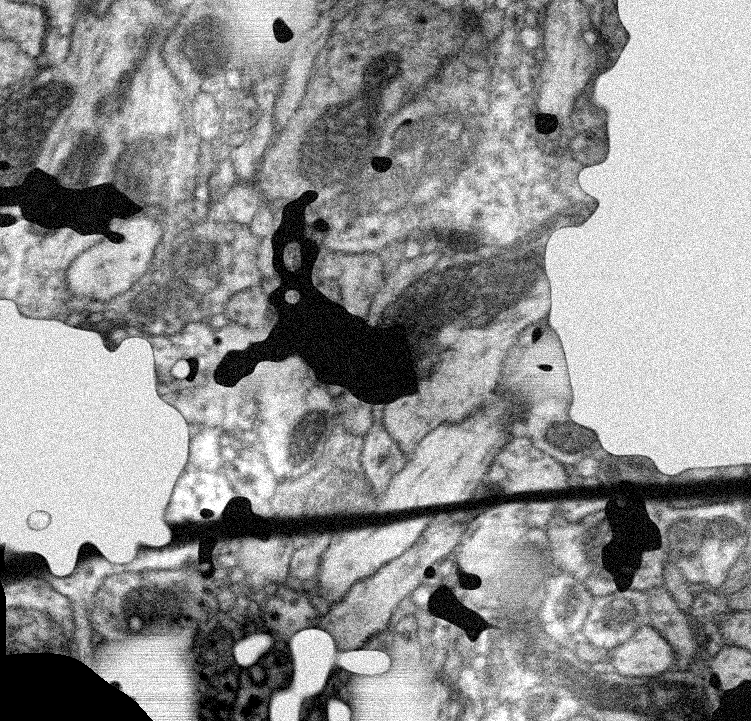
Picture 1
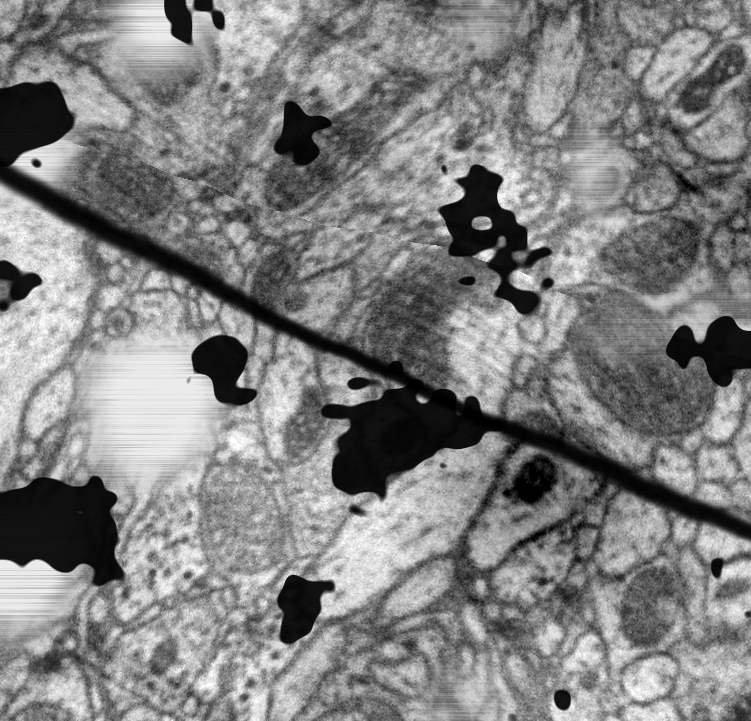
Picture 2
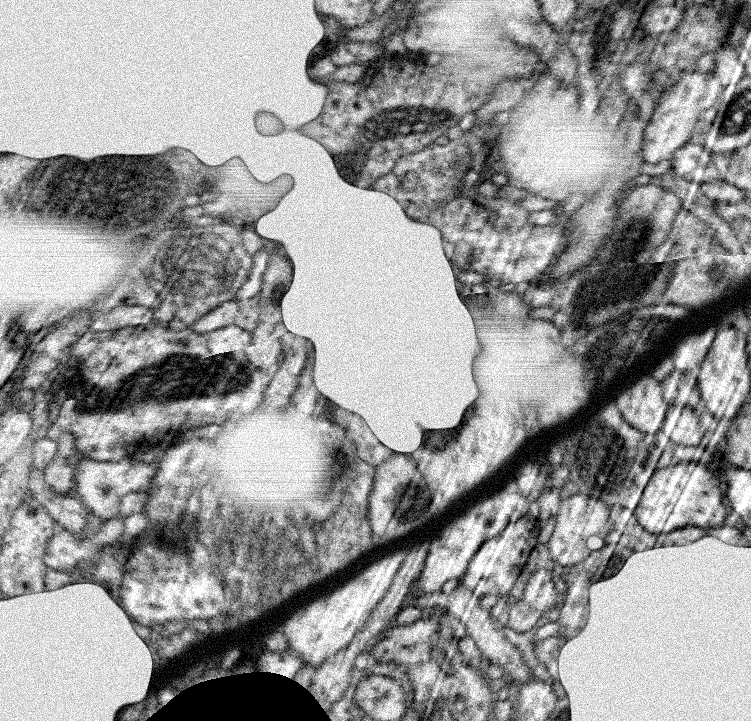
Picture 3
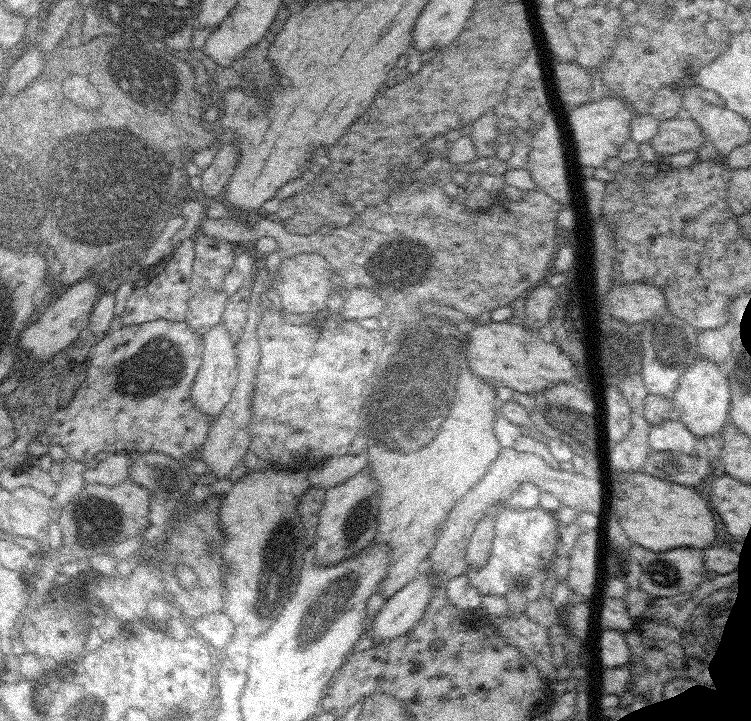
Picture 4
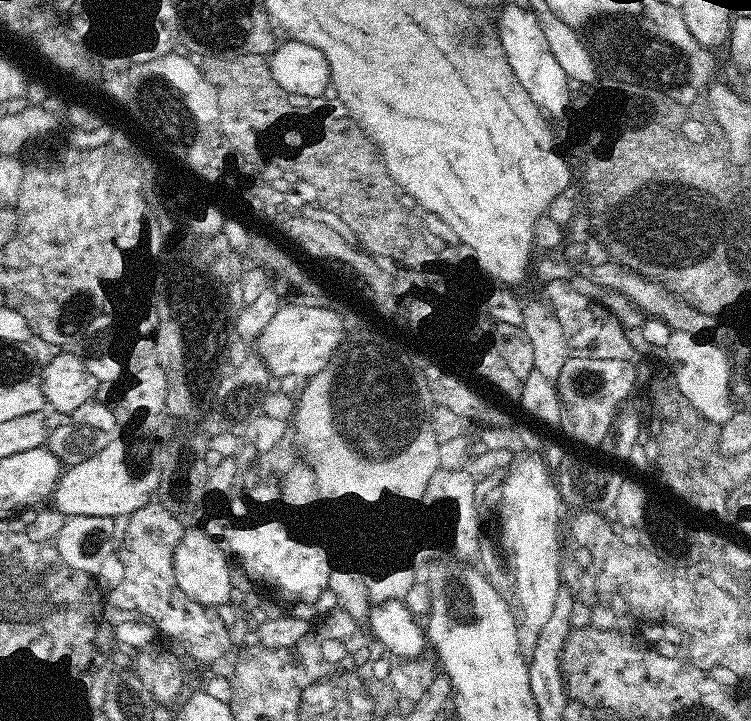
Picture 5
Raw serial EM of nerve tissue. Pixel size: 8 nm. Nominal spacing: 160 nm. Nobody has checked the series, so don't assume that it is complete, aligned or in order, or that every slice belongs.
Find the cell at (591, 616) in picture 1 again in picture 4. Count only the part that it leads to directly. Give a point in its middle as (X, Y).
(613, 651)

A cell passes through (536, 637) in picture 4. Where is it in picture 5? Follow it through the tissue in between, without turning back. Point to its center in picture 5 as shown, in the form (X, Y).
(271, 635)

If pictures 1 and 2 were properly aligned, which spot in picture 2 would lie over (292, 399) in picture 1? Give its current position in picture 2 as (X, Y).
(283, 364)

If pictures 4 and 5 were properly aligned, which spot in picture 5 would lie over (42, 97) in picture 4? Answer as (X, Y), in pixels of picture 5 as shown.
(726, 142)

